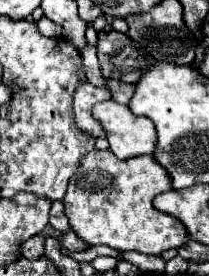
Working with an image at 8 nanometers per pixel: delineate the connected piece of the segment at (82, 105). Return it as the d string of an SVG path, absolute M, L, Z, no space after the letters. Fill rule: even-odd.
M88 81L80 83L76 87L76 93L74 93L74 103L72 103L72 109L74 109L74 123L86 131L86 133L92 133L94 137L98 135L104 135L100 125L92 119L92 107L98 103L98 101L104 101L110 97L110 91L104 89L104 87L96 87Z

